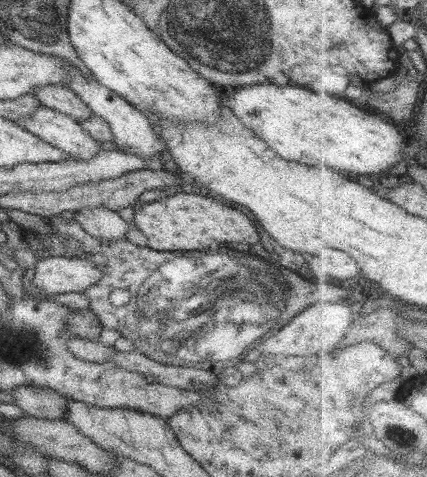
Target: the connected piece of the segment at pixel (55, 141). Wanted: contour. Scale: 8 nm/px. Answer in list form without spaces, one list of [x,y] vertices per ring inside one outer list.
[[[43,106],[19,123],[40,140],[67,152],[70,159],[92,160],[101,152],[99,140],[92,138],[77,120],[53,108]]]

